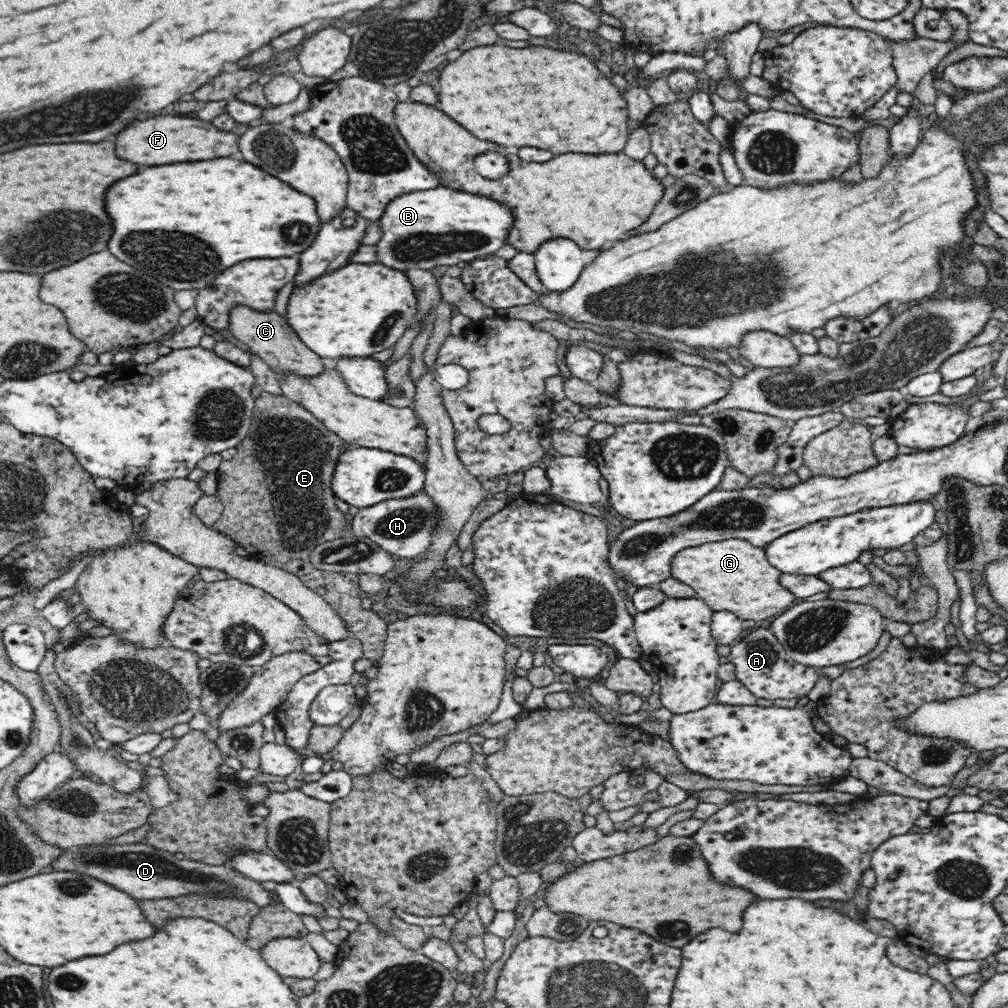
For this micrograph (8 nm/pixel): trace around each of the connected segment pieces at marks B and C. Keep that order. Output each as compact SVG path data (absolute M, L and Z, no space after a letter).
M438 186L395 196L386 203L382 214L374 221L380 231L380 238L373 244L376 252L374 263L406 274L410 270L431 272L437 267L457 266L460 262L468 264L474 260L485 259L505 244L505 236L511 229L513 218L505 206L485 196Z
M234 304L228 311L228 332L240 342L247 344L274 372L296 371L300 375L312 376L322 372L322 359L312 352L291 332L290 327L275 309L258 311L246 304Z

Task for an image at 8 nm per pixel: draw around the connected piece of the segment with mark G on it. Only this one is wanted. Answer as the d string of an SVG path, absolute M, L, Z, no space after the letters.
M730 538L694 548L684 548L670 560L670 576L687 584L697 592L713 612L730 611L741 620L755 620L762 623L768 616L776 616L786 610L795 596L778 584L779 570L766 562L762 547L756 547L746 540Z

